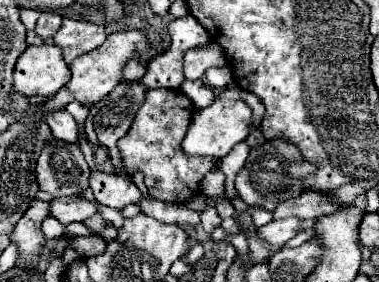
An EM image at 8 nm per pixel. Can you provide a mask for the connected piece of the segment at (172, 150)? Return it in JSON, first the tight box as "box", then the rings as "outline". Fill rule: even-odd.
{"box":[118,89,216,203],"outline":[[[148,89],[146,101],[134,119],[134,125],[118,141],[118,149],[128,175],[136,171],[144,173],[144,183],[152,199],[164,203],[188,203],[192,197],[200,195],[200,181],[204,175],[216,167],[212,157],[194,157],[182,151],[182,139],[192,119],[192,101],[176,89]]]}

